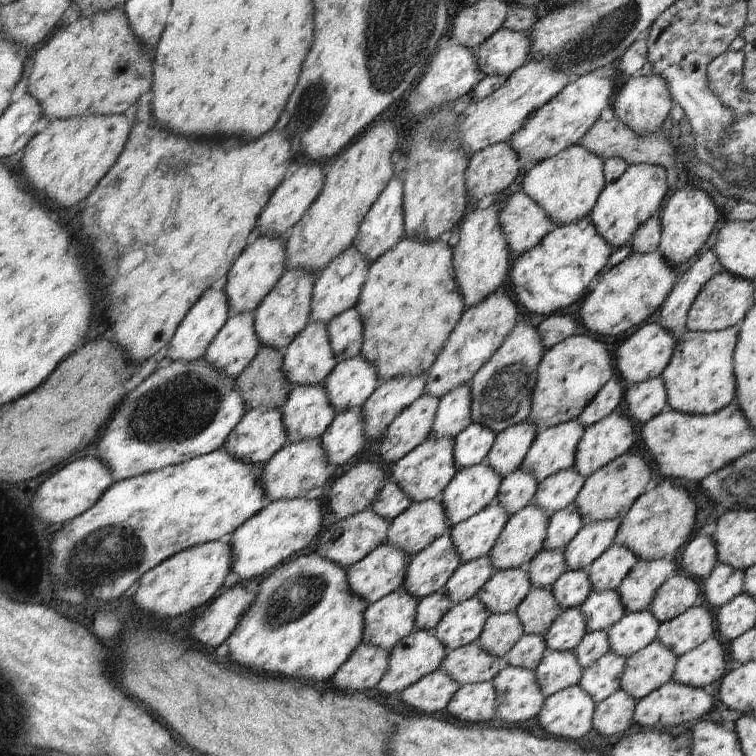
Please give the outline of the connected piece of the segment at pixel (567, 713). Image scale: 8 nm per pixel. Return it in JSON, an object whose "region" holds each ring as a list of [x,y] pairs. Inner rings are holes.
{"region":[[[578,685],[551,694],[537,714],[538,724],[552,737],[578,740],[592,730],[596,703]]]}

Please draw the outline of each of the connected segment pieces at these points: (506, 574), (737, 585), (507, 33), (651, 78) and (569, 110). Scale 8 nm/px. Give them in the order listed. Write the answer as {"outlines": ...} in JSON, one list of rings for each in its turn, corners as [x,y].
{"outlines":[[[[525,567],[494,570],[493,575],[475,594],[494,614],[512,613],[532,588]]],[[[718,562],[709,578],[701,582],[702,592],[714,608],[720,608],[742,593],[744,577],[744,571]]],[[[500,28],[474,50],[483,77],[510,76],[529,59],[529,34]]],[[[654,74],[626,78],[612,104],[615,117],[641,137],[658,133],[674,105],[675,102],[672,100],[666,81],[660,75]]],[[[610,66],[583,74],[568,83],[550,102],[535,110],[535,114],[526,119],[520,130],[511,134],[508,144],[523,162],[540,162],[580,143],[588,129],[600,118],[604,107],[610,104],[610,96],[619,77],[618,69]]]]}

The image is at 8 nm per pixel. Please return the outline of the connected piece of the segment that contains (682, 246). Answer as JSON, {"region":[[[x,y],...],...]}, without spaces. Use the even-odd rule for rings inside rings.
{"region":[[[692,180],[685,186],[682,185],[682,188],[668,200],[659,218],[663,230],[657,251],[676,268],[688,262],[690,258],[698,256],[698,252],[713,232],[714,225],[718,223],[717,208],[712,197],[694,185],[695,181]]]}

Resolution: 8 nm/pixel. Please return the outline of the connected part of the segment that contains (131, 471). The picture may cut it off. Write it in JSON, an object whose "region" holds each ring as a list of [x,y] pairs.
{"region":[[[205,357],[192,362],[174,361],[168,367],[157,369],[122,400],[104,428],[106,434],[98,440],[96,458],[108,467],[116,481],[157,471],[165,466],[176,466],[222,448],[226,437],[242,420],[245,412],[245,402],[237,391],[235,379],[216,371]]]}

